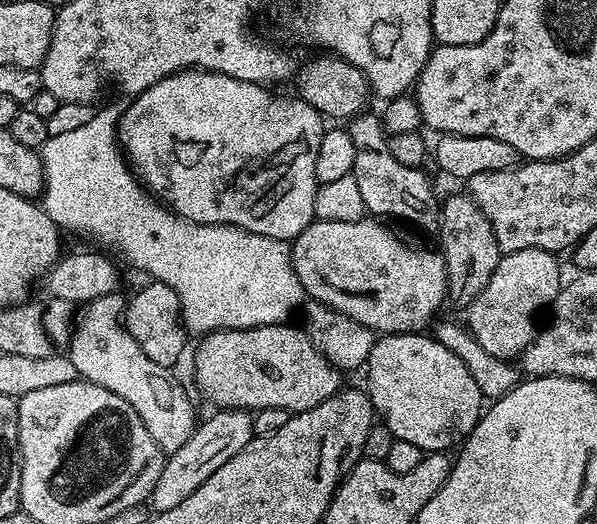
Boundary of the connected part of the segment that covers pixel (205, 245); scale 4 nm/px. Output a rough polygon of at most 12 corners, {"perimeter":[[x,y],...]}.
{"perimeter":[[119,109],[53,133],[42,205],[174,288],[189,335],[287,323],[289,243],[173,214]]}

